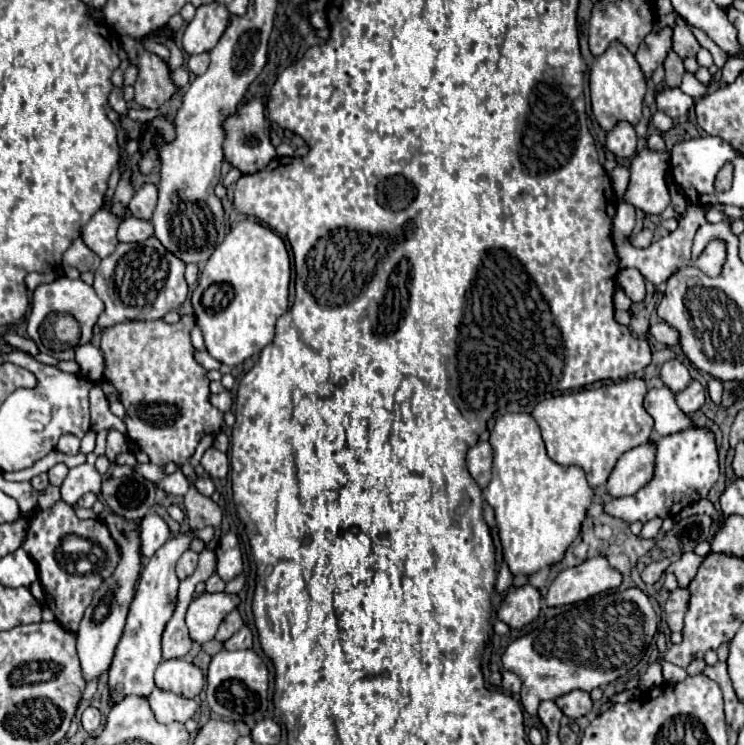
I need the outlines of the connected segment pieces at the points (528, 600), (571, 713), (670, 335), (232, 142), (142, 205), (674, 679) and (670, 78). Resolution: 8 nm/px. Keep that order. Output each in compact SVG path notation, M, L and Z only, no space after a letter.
M530 583L524 587L510 587L506 597L500 603L498 619L510 625L512 629L520 629L532 623L540 613L540 593Z
M578 689L570 691L570 693L562 695L562 697L558 697L556 705L570 719L578 719L578 717L588 715L592 711L592 699L590 699L590 695L586 691L578 691Z
M660 321L658 325L652 325L650 333L656 341L660 341L668 347L680 347L680 333L674 327L670 327L666 321Z
M254 99L246 105L242 105L238 109L236 115L232 115L228 119L228 123L224 123L226 127L226 139L224 139L224 157L234 165L238 167L244 175L250 175L250 173L258 173L262 171L274 157L276 157L276 151L274 151L274 145L270 143L270 139L266 137L266 131L264 131L264 103L260 99Z
M144 183L128 203L128 209L138 219L150 219L158 201L158 187L154 183Z
M666 661L662 663L662 671L664 671L664 679L668 683L672 683L672 685L676 685L676 683L680 683L680 681L684 681L688 677L686 669L682 669L682 667L674 665L674 663L666 663Z
M674 51L668 53L668 57L664 61L664 69L666 69L666 83L670 87L680 85L680 79L684 75L684 65L682 65L682 59Z

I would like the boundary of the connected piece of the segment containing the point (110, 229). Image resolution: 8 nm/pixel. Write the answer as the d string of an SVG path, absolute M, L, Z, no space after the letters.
M106 201L104 207L84 225L84 231L82 231L84 243L100 257L108 257L118 245L116 231L118 231L118 225L122 223L122 217L112 213L110 205L112 201Z

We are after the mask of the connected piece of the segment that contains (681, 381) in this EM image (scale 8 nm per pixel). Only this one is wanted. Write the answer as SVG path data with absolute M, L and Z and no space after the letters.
M678 359L666 361L666 363L662 365L660 377L662 377L664 385L670 387L674 393L682 391L682 389L690 383L690 373L688 373L688 369L684 367L684 363L678 361Z

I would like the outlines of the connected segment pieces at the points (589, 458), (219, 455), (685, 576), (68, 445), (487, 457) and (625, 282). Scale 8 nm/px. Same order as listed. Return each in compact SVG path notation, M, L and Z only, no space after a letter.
M634 377L600 389L582 389L540 401L532 415L540 425L550 459L560 465L582 467L590 487L604 485L620 455L646 443L654 429L654 419L644 409L646 393L646 381Z
M214 447L206 449L206 453L202 455L202 461L200 463L202 463L202 467L206 469L206 473L212 479L224 479L228 475L228 469L230 469L226 453L222 453L222 451L214 449Z
M688 551L688 553L682 555L680 561L676 561L676 563L670 565L670 569L672 569L672 573L676 575L680 587L686 587L686 585L694 579L694 575L696 575L698 567L702 565L702 561L704 561L702 555L694 553L694 551Z
M62 435L56 449L62 451L62 453L66 453L66 455L78 455L78 451L80 451L80 439L74 437L74 435Z
M486 441L476 443L470 451L468 451L468 471L474 477L474 481L486 489L492 477L492 447Z
M624 269L618 275L620 285L624 287L624 293L634 301L634 303L642 303L646 297L646 285L644 285L644 277L640 275L638 269Z

